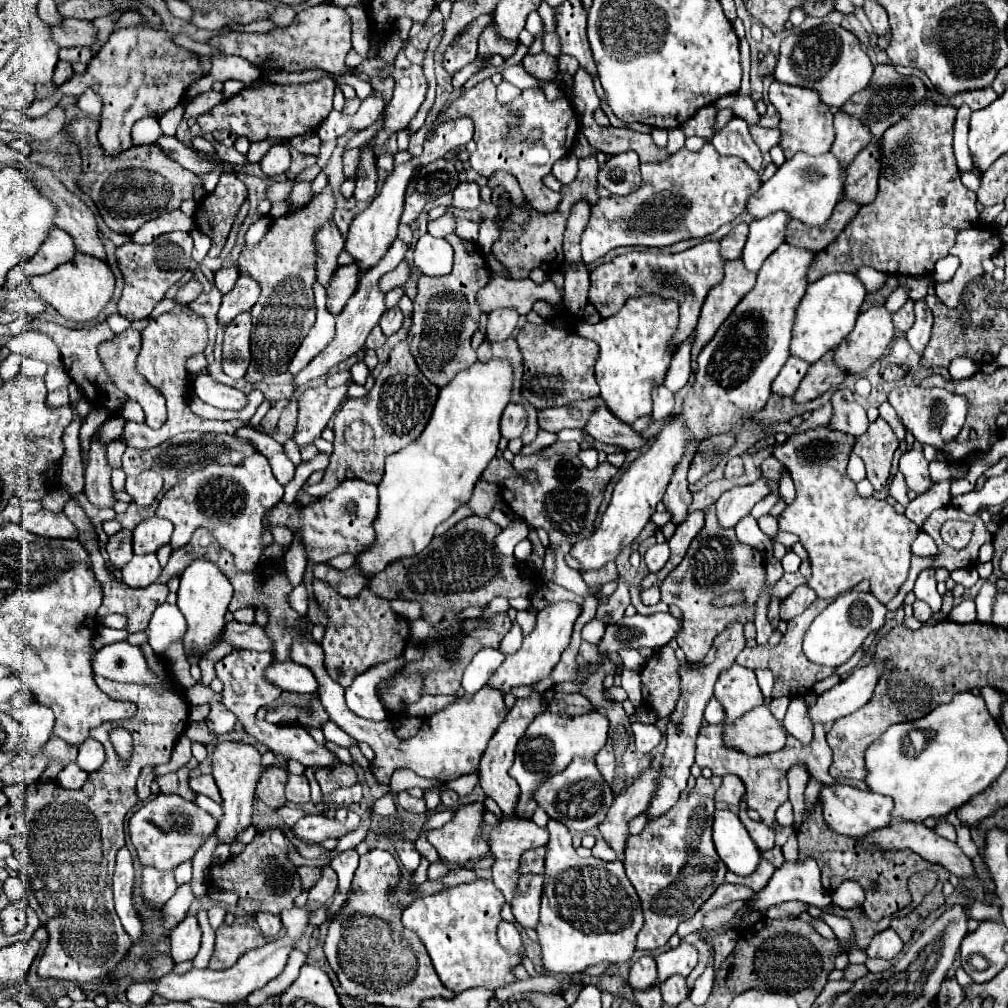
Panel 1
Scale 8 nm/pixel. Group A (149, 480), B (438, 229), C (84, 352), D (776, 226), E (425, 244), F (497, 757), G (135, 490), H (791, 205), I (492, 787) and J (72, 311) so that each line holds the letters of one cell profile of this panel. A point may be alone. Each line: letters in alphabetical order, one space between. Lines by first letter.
A G
B
C
D
E
F I
H
J

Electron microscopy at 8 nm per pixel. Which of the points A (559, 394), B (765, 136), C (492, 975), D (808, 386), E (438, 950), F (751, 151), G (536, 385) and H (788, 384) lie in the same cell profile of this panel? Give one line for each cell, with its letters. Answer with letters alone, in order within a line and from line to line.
A G
B
C E
D
F
H

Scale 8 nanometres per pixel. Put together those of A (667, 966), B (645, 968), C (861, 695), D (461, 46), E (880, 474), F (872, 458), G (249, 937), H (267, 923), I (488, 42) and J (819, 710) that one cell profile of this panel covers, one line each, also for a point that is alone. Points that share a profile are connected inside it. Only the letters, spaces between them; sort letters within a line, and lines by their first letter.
A
B
C J
D
E F
G
H
I

